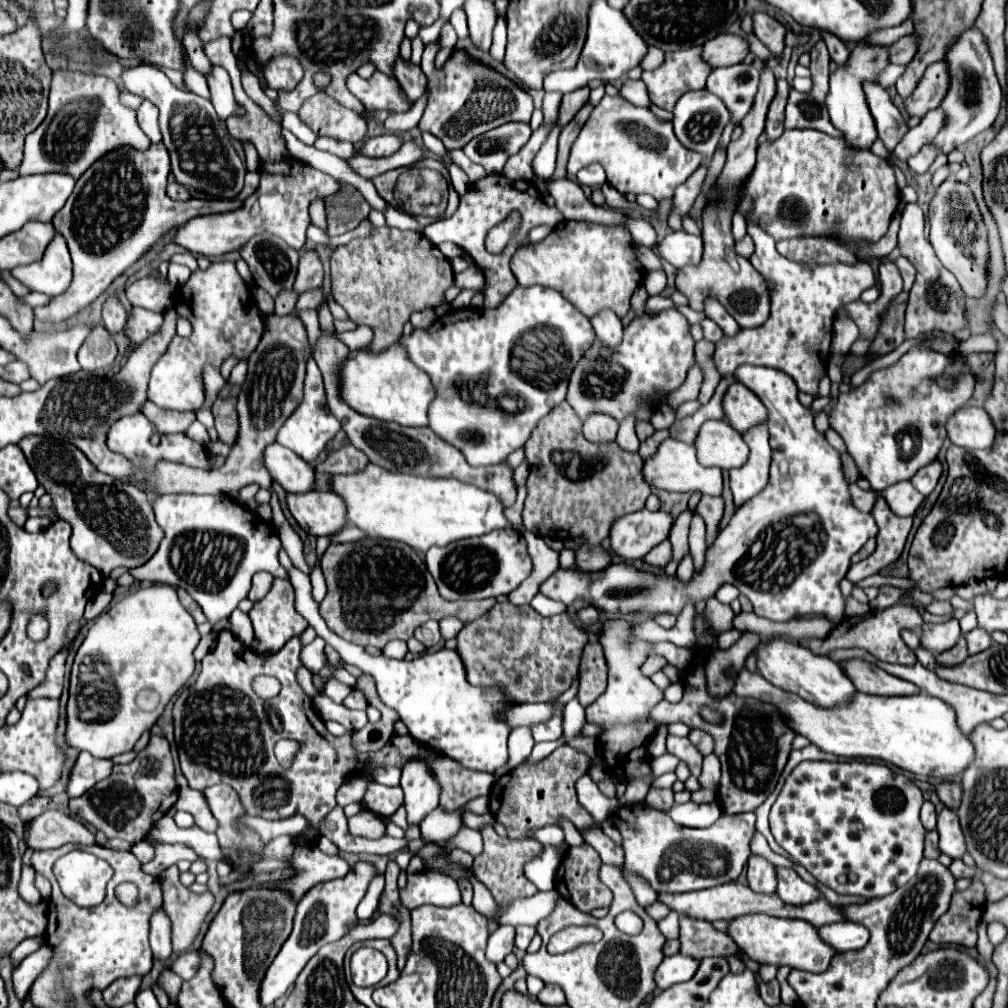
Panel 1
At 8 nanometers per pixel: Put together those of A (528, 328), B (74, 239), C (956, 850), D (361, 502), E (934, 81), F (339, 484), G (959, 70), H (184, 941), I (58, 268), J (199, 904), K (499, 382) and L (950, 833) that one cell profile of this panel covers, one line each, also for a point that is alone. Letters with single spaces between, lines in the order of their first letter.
A K
B
C L
D F
E
G
H J
I

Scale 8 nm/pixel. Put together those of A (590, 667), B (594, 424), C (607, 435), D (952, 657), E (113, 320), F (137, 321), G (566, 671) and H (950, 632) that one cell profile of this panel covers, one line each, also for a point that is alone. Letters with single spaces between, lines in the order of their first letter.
A
B C
D
E
F
G
H

